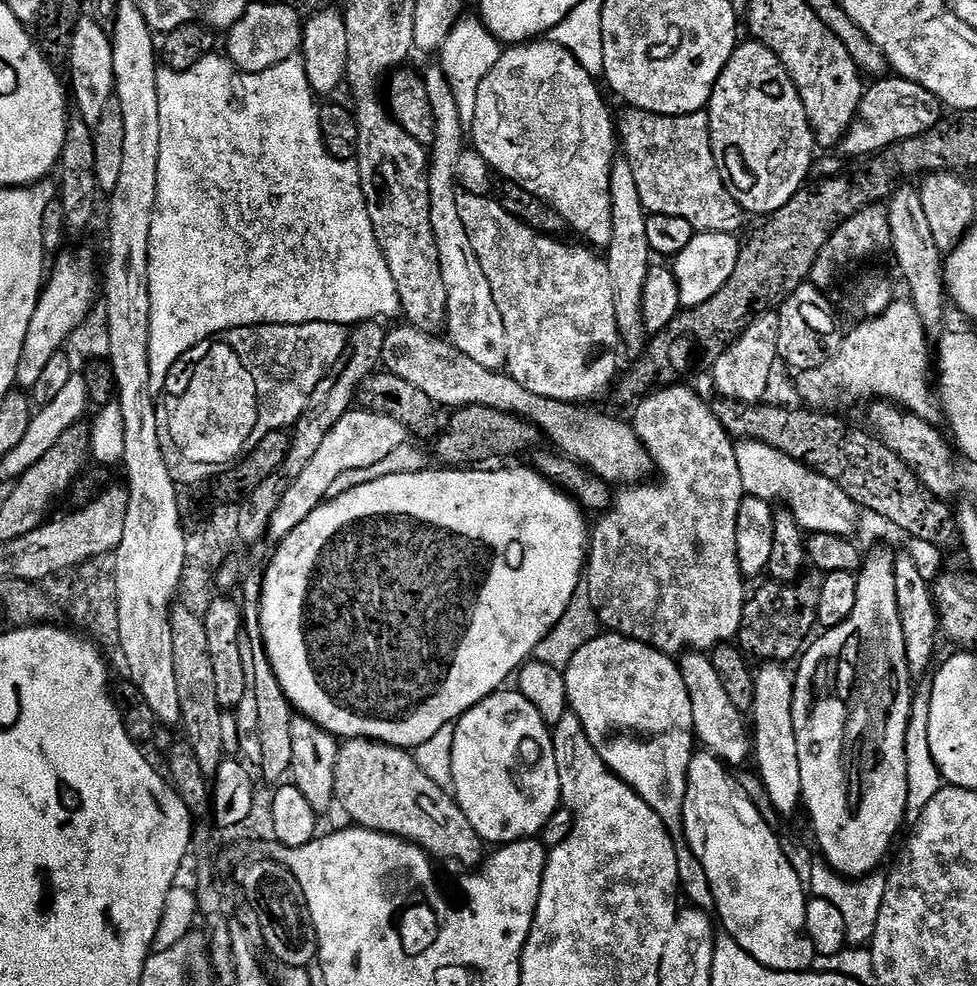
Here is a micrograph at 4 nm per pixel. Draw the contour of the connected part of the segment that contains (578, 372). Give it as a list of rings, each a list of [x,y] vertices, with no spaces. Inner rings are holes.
[[[460,190],[456,197],[462,226],[466,226],[466,234],[470,234],[470,246],[478,262],[482,262],[482,270],[486,270],[490,290],[494,290],[494,302],[498,302],[498,314],[502,314],[506,326],[507,375],[512,376],[518,386],[526,386],[530,394],[542,394],[542,398],[554,398],[567,404],[592,402],[590,400],[602,395],[608,387],[609,391],[618,376],[612,348],[619,349],[622,341],[607,259],[603,255],[595,256],[591,247],[563,244],[563,239],[535,232],[531,226],[502,210],[491,195],[479,196]]]

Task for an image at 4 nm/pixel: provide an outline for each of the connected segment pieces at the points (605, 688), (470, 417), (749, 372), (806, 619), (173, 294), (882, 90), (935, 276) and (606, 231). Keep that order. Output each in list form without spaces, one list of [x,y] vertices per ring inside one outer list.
[[[601,634],[595,636],[574,658],[570,658],[567,668],[563,669],[567,707],[582,722],[582,730],[586,730],[586,738],[590,738],[590,746],[598,750],[598,758],[606,762],[606,766],[618,778],[622,778],[662,818],[666,830],[676,841],[678,854],[678,878],[680,890],[691,907],[701,910],[715,909],[714,894],[710,890],[710,881],[706,879],[706,870],[702,870],[702,862],[694,858],[690,846],[684,840],[684,823],[682,810],[688,789],[688,770],[694,749],[698,741],[694,728],[693,711],[690,695],[686,690],[686,682],[680,673],[679,663],[673,657],[648,644],[632,640],[626,636]]]
[[[466,406],[457,408],[447,417],[446,430],[441,431],[435,437],[436,456],[444,466],[480,466],[483,460],[500,460],[503,456],[516,456],[519,452],[524,452],[527,448],[535,449],[536,443],[541,443],[542,433],[532,425],[529,420],[523,420],[521,416],[515,416],[509,412],[503,412],[490,406]]]
[[[769,310],[755,317],[742,335],[725,352],[713,361],[710,373],[717,392],[723,399],[743,404],[761,403],[765,396],[774,364],[778,362],[778,332],[780,320],[777,311]]]
[[[800,578],[795,583],[767,583],[744,601],[738,647],[745,657],[760,660],[759,662],[795,661],[809,639],[808,631],[812,624],[814,628],[820,589],[815,579]]]
[[[219,54],[204,55],[196,65],[184,71],[176,71],[167,66],[161,67],[156,74],[158,86],[158,127],[162,129],[162,142],[158,146],[158,202],[156,213],[150,226],[150,254],[148,255],[148,293],[150,294],[150,346],[148,347],[148,361],[150,362],[150,389],[163,389],[170,370],[192,348],[197,348],[203,340],[215,338],[221,332],[228,332],[231,328],[249,328],[255,324],[305,324],[306,322],[334,322],[345,326],[355,326],[366,320],[380,320],[384,316],[400,316],[402,309],[398,298],[398,286],[394,286],[394,274],[390,274],[390,266],[378,246],[378,238],[374,234],[374,226],[370,222],[370,214],[366,206],[366,198],[360,181],[360,171],[355,159],[335,160],[326,150],[321,136],[320,109],[317,97],[306,78],[303,57],[294,55],[269,70],[258,72],[241,72],[227,57]]]
[[[884,76],[873,81],[864,91],[862,102],[840,143],[850,156],[866,158],[881,153],[891,144],[921,136],[943,119],[944,107],[930,90],[897,76]]]
[[[900,186],[893,191],[887,201],[890,234],[892,235],[891,254],[896,255],[896,264],[900,267],[900,272],[904,275],[904,280],[908,283],[910,299],[916,306],[916,313],[923,318],[925,325],[932,326],[944,316],[944,300],[946,304],[946,289],[944,287],[944,273],[942,271],[942,253],[934,242],[934,234],[930,234],[930,225],[926,219],[926,213],[922,211],[922,198],[915,187],[904,188]]]
[[[540,38],[535,42],[505,47],[501,51],[494,70],[490,70],[490,74],[486,74],[486,78],[482,78],[482,86],[478,86],[478,106],[474,106],[474,122],[470,126],[470,140],[471,143],[472,140],[476,143],[473,144],[475,151],[480,152],[482,158],[486,158],[488,167],[492,169],[493,173],[499,174],[503,179],[518,182],[526,190],[530,190],[530,194],[541,196],[550,207],[558,210],[561,221],[567,227],[569,224],[578,235],[585,236],[589,240],[585,240],[589,245],[607,246],[614,230],[612,199],[610,198],[610,174],[612,173],[612,162],[618,156],[618,132],[614,127],[614,116],[612,120],[607,106],[604,105],[604,96],[596,84],[599,84],[597,77],[590,75],[586,70],[582,70],[578,58],[574,58],[574,54],[570,54],[570,50],[558,46],[550,38]]]

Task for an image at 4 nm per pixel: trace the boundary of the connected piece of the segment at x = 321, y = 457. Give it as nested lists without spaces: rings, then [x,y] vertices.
[[[350,410],[326,434],[326,439],[322,442],[322,447],[314,453],[314,459],[306,462],[306,470],[298,474],[294,481],[294,486],[282,494],[278,502],[278,508],[274,510],[272,521],[268,523],[267,535],[273,536],[273,541],[279,542],[291,534],[295,528],[302,526],[306,518],[315,510],[317,501],[327,499],[330,486],[346,470],[362,470],[366,466],[374,466],[374,462],[382,462],[386,454],[391,454],[393,450],[398,450],[409,439],[410,433],[402,426],[402,422],[394,422],[394,418],[383,416],[377,412],[365,412],[363,410]]]

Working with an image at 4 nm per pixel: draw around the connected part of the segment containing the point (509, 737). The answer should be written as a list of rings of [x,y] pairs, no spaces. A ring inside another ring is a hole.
[[[519,690],[508,691],[493,692],[455,721],[454,786],[451,791],[466,818],[470,818],[470,826],[474,826],[481,840],[492,846],[539,837],[546,822],[550,822],[552,815],[562,807],[552,728]]]

